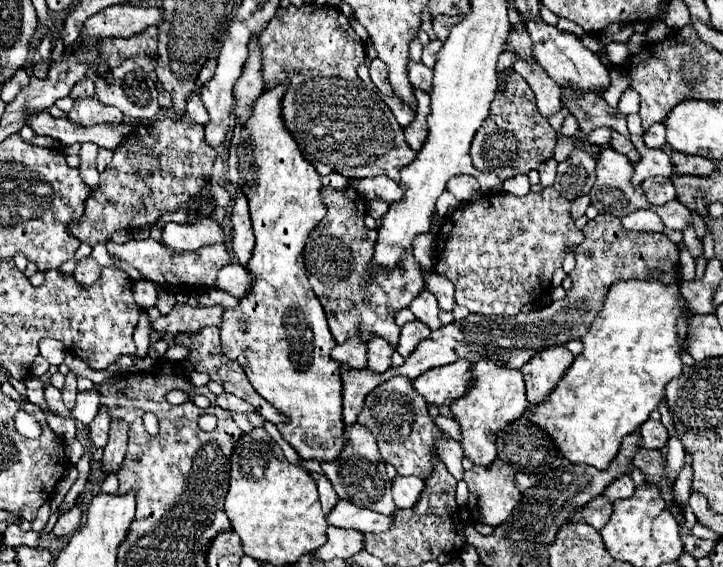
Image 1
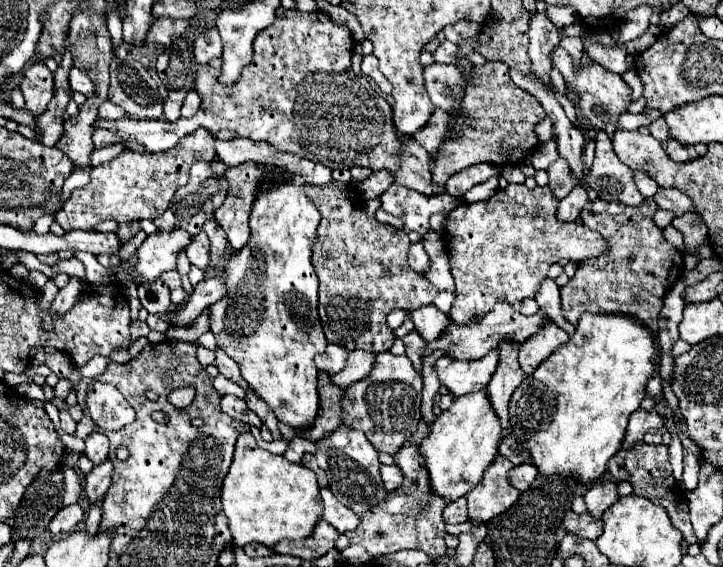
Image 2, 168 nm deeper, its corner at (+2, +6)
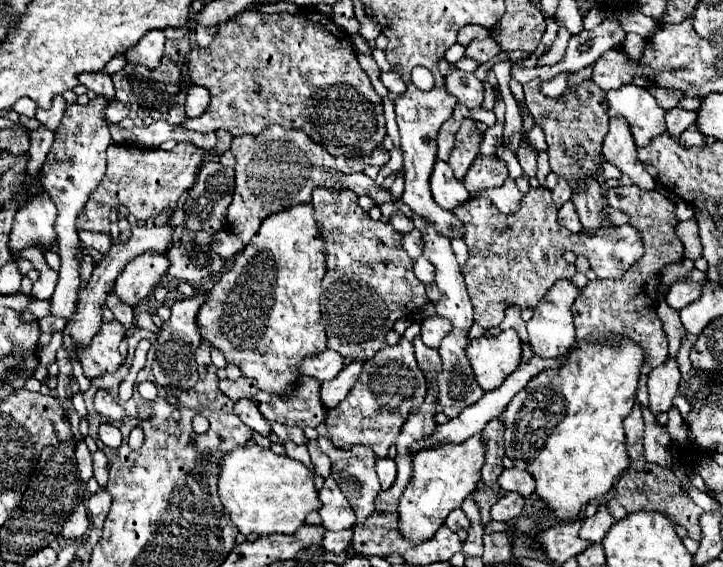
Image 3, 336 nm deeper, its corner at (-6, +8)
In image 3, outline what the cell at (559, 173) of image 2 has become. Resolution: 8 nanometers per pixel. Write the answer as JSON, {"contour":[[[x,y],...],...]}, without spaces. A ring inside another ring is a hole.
{"contour":[[[559,180],[557,186],[553,188],[553,204],[561,208],[567,200],[571,200],[571,188],[569,184],[565,184],[565,180]]]}

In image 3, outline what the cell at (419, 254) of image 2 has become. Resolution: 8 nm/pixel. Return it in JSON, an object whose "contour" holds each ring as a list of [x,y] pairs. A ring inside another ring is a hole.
{"contour":[[[417,228],[411,230],[411,232],[407,232],[407,234],[403,234],[401,242],[403,242],[403,248],[407,250],[407,254],[413,260],[417,260],[417,256],[423,254],[423,240],[421,240],[421,232],[417,232]]]}

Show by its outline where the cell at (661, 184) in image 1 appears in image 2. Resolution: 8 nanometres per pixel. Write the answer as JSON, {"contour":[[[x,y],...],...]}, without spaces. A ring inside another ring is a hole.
{"contour":[[[659,188],[659,192],[653,196],[655,204],[663,210],[671,210],[675,214],[683,214],[683,212],[695,212],[693,202],[679,190],[675,188]]]}

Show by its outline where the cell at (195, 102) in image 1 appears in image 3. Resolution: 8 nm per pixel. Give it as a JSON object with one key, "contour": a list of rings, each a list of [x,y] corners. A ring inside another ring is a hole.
{"contour":[[[189,86],[187,88],[187,98],[185,98],[185,112],[187,118],[197,118],[201,116],[209,106],[209,92],[201,86]]]}

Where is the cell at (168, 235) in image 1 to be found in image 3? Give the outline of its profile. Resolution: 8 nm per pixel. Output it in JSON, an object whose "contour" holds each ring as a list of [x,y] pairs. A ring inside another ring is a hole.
{"contour":[[[149,252],[133,258],[115,282],[117,298],[135,308],[167,276],[167,268],[169,260],[165,254],[157,256],[157,252]]]}

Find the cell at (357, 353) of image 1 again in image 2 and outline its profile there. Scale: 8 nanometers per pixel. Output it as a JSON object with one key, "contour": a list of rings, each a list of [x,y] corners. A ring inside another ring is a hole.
{"contour":[[[329,344],[327,350],[315,358],[315,366],[317,366],[319,370],[323,370],[323,372],[335,374],[335,372],[339,372],[339,370],[345,368],[347,356],[349,356],[349,350],[347,350],[345,346]]]}

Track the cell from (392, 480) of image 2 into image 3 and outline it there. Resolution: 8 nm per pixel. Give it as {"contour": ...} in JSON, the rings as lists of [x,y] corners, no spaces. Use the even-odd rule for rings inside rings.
{"contour":[[[379,458],[377,460],[377,478],[379,478],[379,484],[381,484],[381,490],[389,490],[395,476],[397,476],[397,464],[393,458]]]}

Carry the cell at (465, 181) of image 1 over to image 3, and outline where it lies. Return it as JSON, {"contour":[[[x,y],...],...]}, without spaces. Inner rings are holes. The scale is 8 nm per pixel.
{"contour":[[[477,156],[475,162],[471,164],[469,172],[465,174],[463,184],[471,194],[475,194],[475,192],[481,192],[481,190],[503,186],[507,176],[509,176],[509,170],[507,170],[507,166],[501,158]]]}

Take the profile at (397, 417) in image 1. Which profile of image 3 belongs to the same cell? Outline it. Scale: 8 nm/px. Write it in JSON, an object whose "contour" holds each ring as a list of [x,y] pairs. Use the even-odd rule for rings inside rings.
{"contour":[[[401,338],[395,346],[387,346],[373,360],[363,362],[363,370],[349,390],[347,398],[329,412],[325,426],[331,442],[337,448],[347,448],[355,444],[369,446],[379,458],[387,456],[387,448],[397,440],[401,426],[405,424],[411,406],[421,406],[425,400],[427,382],[413,356],[413,344]]]}

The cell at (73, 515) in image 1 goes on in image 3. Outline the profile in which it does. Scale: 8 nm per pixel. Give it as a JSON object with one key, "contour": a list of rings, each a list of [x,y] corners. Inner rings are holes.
{"contour":[[[83,504],[77,506],[77,510],[69,516],[69,520],[63,524],[63,538],[67,540],[81,540],[89,530],[89,516],[87,508]]]}

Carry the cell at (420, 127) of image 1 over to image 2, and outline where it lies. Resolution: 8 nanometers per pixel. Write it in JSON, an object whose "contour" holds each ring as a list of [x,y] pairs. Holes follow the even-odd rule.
{"contour":[[[433,110],[429,124],[425,124],[423,130],[417,130],[413,138],[427,150],[433,152],[437,150],[437,144],[441,138],[445,138],[445,122],[447,122],[447,112],[445,110]]]}

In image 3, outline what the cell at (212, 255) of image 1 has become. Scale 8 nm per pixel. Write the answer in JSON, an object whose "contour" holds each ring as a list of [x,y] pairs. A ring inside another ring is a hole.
{"contour":[[[219,230],[219,234],[217,234],[217,244],[213,244],[213,252],[219,252],[219,256],[225,256],[225,258],[235,256],[235,254],[241,252],[243,248],[245,248],[245,242],[239,240],[237,236],[233,236],[233,234],[227,232],[227,230]]]}

